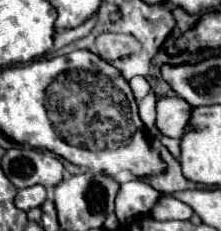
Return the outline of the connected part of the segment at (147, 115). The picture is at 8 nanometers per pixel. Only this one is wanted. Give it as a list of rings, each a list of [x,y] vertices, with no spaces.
[[[150,92],[148,96],[144,96],[140,102],[138,102],[138,108],[140,108],[140,118],[146,126],[146,130],[150,130],[156,122],[156,100],[158,96],[154,92]]]

